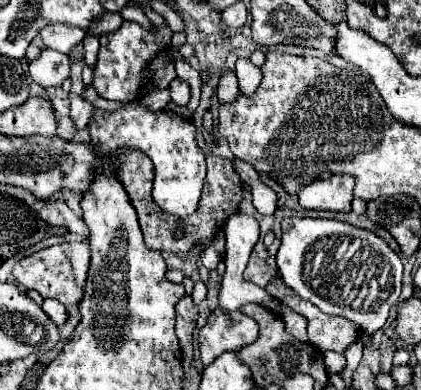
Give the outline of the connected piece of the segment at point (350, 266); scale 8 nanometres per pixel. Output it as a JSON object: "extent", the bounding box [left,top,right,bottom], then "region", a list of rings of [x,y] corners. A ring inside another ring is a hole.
{"extent":[276,218,402,336],"region":[[[284,218],[276,262],[282,280],[300,298],[316,304],[330,316],[348,318],[366,336],[386,324],[388,312],[398,302],[402,288],[398,254],[374,232],[338,220]]]}

